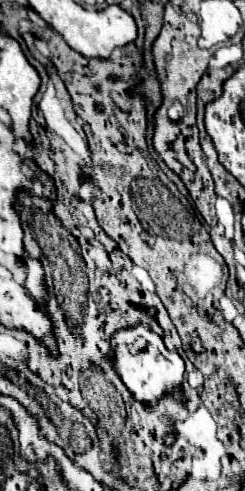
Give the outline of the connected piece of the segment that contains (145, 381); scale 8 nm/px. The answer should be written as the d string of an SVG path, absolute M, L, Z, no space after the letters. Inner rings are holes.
M137 325L133 329L123 329L117 331L111 337L113 343L113 361L115 361L115 369L119 373L119 377L123 379L123 383L127 385L127 389L141 401L147 403L155 403L163 393L171 391L175 385L181 385L183 381L183 371L185 371L185 363L179 357L177 351L167 351L167 347L163 345L163 339L159 335L155 335L149 327Z

